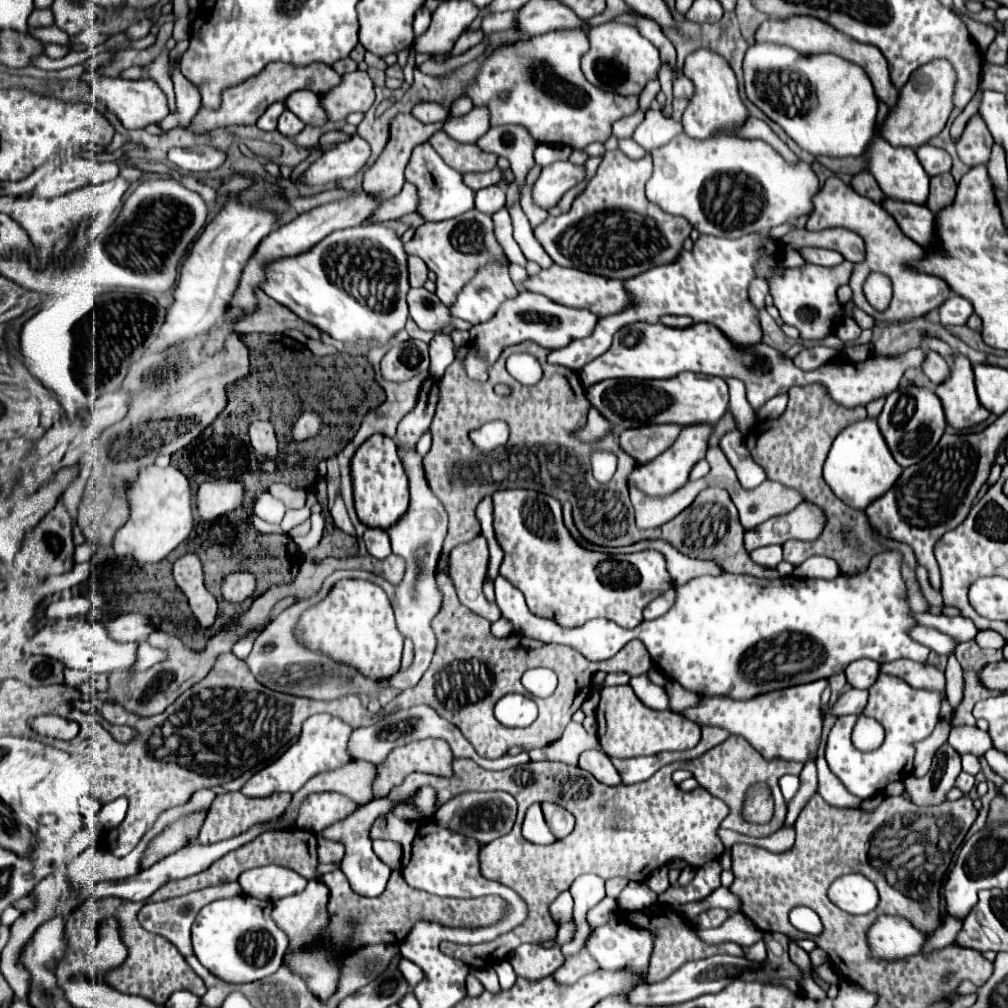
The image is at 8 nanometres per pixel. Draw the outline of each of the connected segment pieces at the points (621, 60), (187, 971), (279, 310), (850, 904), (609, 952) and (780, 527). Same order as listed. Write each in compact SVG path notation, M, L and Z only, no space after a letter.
M606 22L590 28L588 40L590 50L582 56L582 72L590 84L620 96L640 96L648 80L658 78L662 66L660 52L652 42L642 38L634 26Z
M122 898L99 899L99 926L104 918L116 916L120 922L122 940L128 946L128 958L122 964L122 968L110 970L106 974L106 984L116 988L124 994L136 994L144 996L156 1004L164 1004L168 996L176 990L188 990L196 996L202 996L206 992L204 982L194 974L194 970L186 964L184 956L176 950L174 944L170 944L166 938L160 938L156 934L146 932L138 922L138 910L144 906L144 902L128 902Z
M256 290L256 296L258 296L258 310L252 316L242 318L240 324L234 326L238 334L250 334L250 332L282 334L286 328L298 328L308 338L322 340L322 332L314 324L306 324L306 320L294 316L294 312L290 312L276 300L270 300L270 296L266 296L262 290Z
M848 874L832 882L828 898L848 914L870 914L878 906L876 886L860 874Z
M620 918L610 920L608 924L594 930L590 938L590 954L604 970L632 970L639 976L639 984L645 981L650 961L650 952L653 949L653 936L650 932L630 925Z
M800 504L792 512L784 516L776 516L766 520L764 524L752 528L744 536L746 550L756 550L760 546L784 544L790 538L796 540L816 540L824 528L824 514L814 504Z

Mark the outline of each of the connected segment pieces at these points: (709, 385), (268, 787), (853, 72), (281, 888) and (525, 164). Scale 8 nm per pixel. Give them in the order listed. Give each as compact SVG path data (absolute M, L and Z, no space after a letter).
M682 372L670 380L602 380L586 390L586 396L600 414L614 424L620 434L626 428L640 428L652 424L710 424L718 426L718 420L728 412L728 384L722 378L702 376L694 372Z
M314 714L310 716L304 726L300 738L270 766L254 774L246 786L242 788L242 794L252 796L252 798L264 798L274 792L290 792L294 794L298 788L302 788L312 776L322 774L322 772L332 772L340 766L346 766L352 758L348 754L348 740L350 732L354 728L346 724L344 720L332 716L332 714Z
M752 44L744 56L746 96L812 156L860 156L876 128L878 98L862 68L834 54L800 56L778 44Z
M260 866L240 874L238 878L244 894L260 900L280 900L290 894L298 894L306 888L308 880L298 872L282 866Z
M498 126L490 128L476 146L484 152L492 152L496 156L504 156L510 162L510 168L518 182L524 182L530 168L534 168L535 162L532 152L536 148L536 142L528 136L528 132L520 126Z

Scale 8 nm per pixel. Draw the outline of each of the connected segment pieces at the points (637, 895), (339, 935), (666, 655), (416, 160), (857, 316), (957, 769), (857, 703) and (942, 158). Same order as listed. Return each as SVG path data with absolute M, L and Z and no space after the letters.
M630 882L630 884L620 892L618 900L620 900L620 904L622 904L624 908L628 908L628 910L642 910L642 908L652 906L652 904L658 900L658 896L656 896L646 884L642 884L642 882Z
M394 870L390 876L382 896L364 898L358 896L346 876L342 872L330 872L322 876L322 882L330 888L330 902L328 902L328 938L324 936L320 942L314 942L306 948L306 952L288 952L284 956L284 966L290 968L296 976L300 976L308 990L318 1000L328 1000L340 984L342 976L342 960L372 944L393 944L399 946L408 936L414 920L436 920L448 928L480 928L496 924L506 914L506 902L500 896L486 896L486 898L472 898L472 900L456 900L456 898L440 898L422 890L414 890L406 884L400 870Z
M886 550L872 558L866 572L858 576L836 576L832 580L816 578L796 578L784 576L776 580L764 580L750 574L720 574L720 576L698 576L684 586L676 586L676 604L660 618L642 622L632 630L626 630L606 618L594 618L578 628L562 628L554 620L538 618L528 612L522 592L514 588L504 576L494 580L496 602L502 616L512 620L514 632L530 636L542 642L568 644L582 652L584 658L592 662L612 658L624 644L638 638L648 648L654 664L664 672L664 676L676 680L682 688L698 696L730 696L734 700L750 700L754 696L808 684L820 678L830 678L844 672L844 668L858 660L870 658L880 664L894 660L914 660L926 662L928 648L910 638L910 630L918 624L908 606L906 582L902 580L902 552Z
M424 142L418 144L412 152L412 158L406 166L406 180L412 182L418 188L420 194L420 202L422 206L418 208L418 214L426 220L426 222L438 222L438 220L448 220L454 216L460 216L462 212L468 212L474 208L474 192L464 184L462 174L454 168L450 168L440 156L438 152L434 152L434 148Z
M857 306L852 310L852 318L856 320L862 330L871 329L875 324L874 319L864 311L860 310Z
M944 744L938 748L932 760L932 768L924 778L916 778L912 775L903 783L916 805L938 806L948 800L946 796L954 788L954 780L961 771L961 755L950 744Z
M850 688L846 690L838 702L834 706L828 706L822 710L820 718L826 720L828 716L842 716L842 714L862 714L864 706L868 702L868 692L866 690L856 690L856 688Z
M924 144L916 150L916 156L918 156L918 160L924 166L928 176L938 176L938 174L952 170L952 158L942 148L934 148L930 144Z

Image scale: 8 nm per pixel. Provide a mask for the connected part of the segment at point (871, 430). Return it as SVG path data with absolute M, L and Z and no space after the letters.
M876 418L856 420L848 428L844 428L834 440L828 458L824 462L824 480L832 488L832 492L842 498L852 508L864 510L872 500L882 496L898 478L902 468L890 456L886 448L886 440L880 434Z

